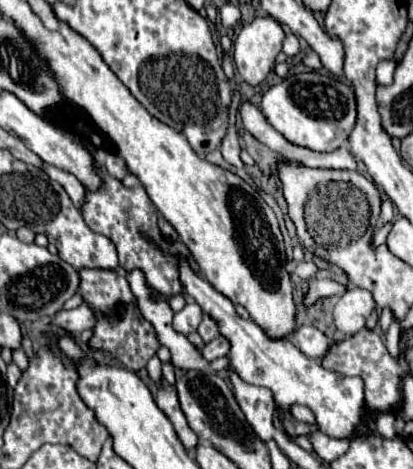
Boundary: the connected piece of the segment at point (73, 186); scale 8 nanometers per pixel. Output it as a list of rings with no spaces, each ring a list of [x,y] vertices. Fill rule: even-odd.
[[[45,165],[43,169],[45,169],[45,173],[47,173],[47,175],[49,175],[53,181],[57,181],[57,183],[61,183],[61,185],[63,185],[63,189],[69,193],[71,201],[75,203],[75,207],[77,207],[79,211],[83,211],[85,187],[79,183],[79,179],[77,179],[75,175],[71,175],[71,173],[63,171],[63,169],[53,167],[53,165]]]

